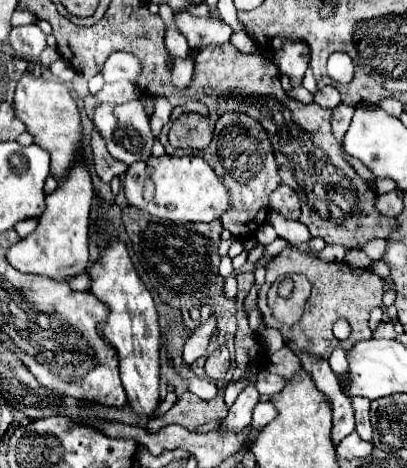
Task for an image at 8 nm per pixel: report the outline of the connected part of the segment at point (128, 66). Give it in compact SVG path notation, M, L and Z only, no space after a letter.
M113 52L103 66L105 82L117 82L117 80L135 82L139 74L141 74L141 60L127 52Z

